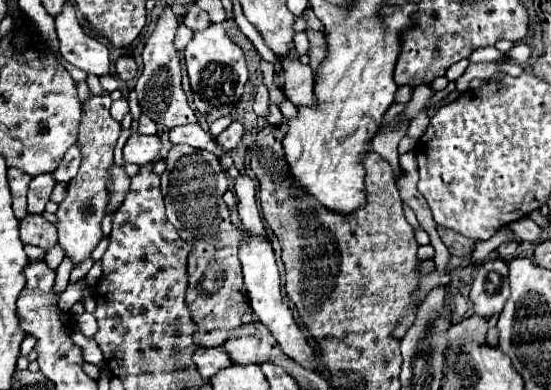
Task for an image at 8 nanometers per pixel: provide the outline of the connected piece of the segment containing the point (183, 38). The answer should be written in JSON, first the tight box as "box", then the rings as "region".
{"box":[174,24,193,50],"region":[[[180,24],[174,39],[174,45],[177,50],[184,50],[187,43],[192,39],[193,31],[184,24]]]}

